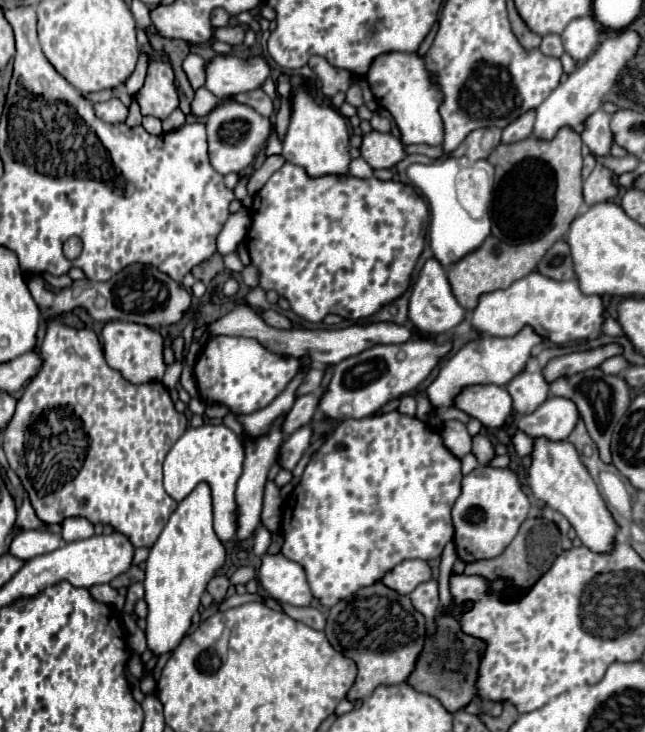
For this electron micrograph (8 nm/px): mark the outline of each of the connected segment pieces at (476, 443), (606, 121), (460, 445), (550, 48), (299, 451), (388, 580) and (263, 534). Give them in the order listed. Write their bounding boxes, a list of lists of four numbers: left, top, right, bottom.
[[472,435,494,465],[582,111,612,155],[440,421,470,459],[540,35,564,57],[278,425,312,471],[382,559,432,595],[254,525,270,557]]

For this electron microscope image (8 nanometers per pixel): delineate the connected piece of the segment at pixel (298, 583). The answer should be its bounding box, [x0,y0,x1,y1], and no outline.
[258,553,312,607]

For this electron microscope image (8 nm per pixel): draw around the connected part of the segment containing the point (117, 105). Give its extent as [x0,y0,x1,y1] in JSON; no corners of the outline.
[94,99,128,123]

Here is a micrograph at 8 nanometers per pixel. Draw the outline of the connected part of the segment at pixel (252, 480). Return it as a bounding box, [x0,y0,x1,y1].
[236,417,282,541]

